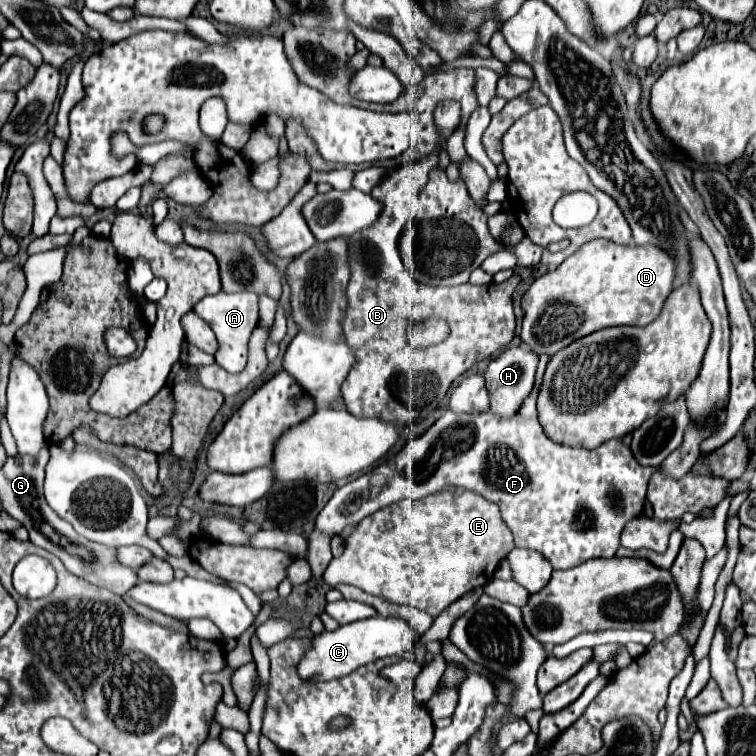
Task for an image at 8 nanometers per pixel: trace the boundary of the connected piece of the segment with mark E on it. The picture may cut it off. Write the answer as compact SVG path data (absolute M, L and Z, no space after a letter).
M447 488L421 500L401 500L397 504L389 504L361 520L357 530L345 538L345 552L339 558L333 558L323 572L323 580L329 586L337 586L341 582L351 584L383 600L407 604L437 618L463 594L485 586L493 578L497 564L511 550L513 534L493 502L487 502L483 496L477 496L469 490Z

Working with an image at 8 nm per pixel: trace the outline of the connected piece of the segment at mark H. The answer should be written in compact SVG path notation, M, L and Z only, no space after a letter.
M511 346L503 354L499 354L495 360L491 360L491 364L485 370L485 382L487 382L489 396L491 396L493 412L497 412L499 416L513 416L513 412L517 412L517 408L521 406L521 400L533 388L537 362L539 362L539 356L523 346L517 346L517 348Z

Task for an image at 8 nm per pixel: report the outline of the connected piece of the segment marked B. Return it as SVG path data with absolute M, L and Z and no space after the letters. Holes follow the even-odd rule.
M439 102L433 118L443 142L427 158L389 172L387 178L371 190L371 196L383 206L381 214L369 228L363 228L349 238L351 280L347 286L349 308L343 320L343 332L355 354L355 362L341 386L341 394L353 416L377 416L379 420L397 424L421 422L439 406L453 380L469 372L477 362L507 348L515 334L511 294L519 284L517 276L503 284L491 282L487 286L461 284L455 288L437 288L415 282L403 266L399 236L405 224L417 214L419 194L439 162L439 152L461 122L459 102ZM429 316L445 318L451 326L451 334L437 346L425 350L413 348L409 344L409 334L405 332L407 324Z

